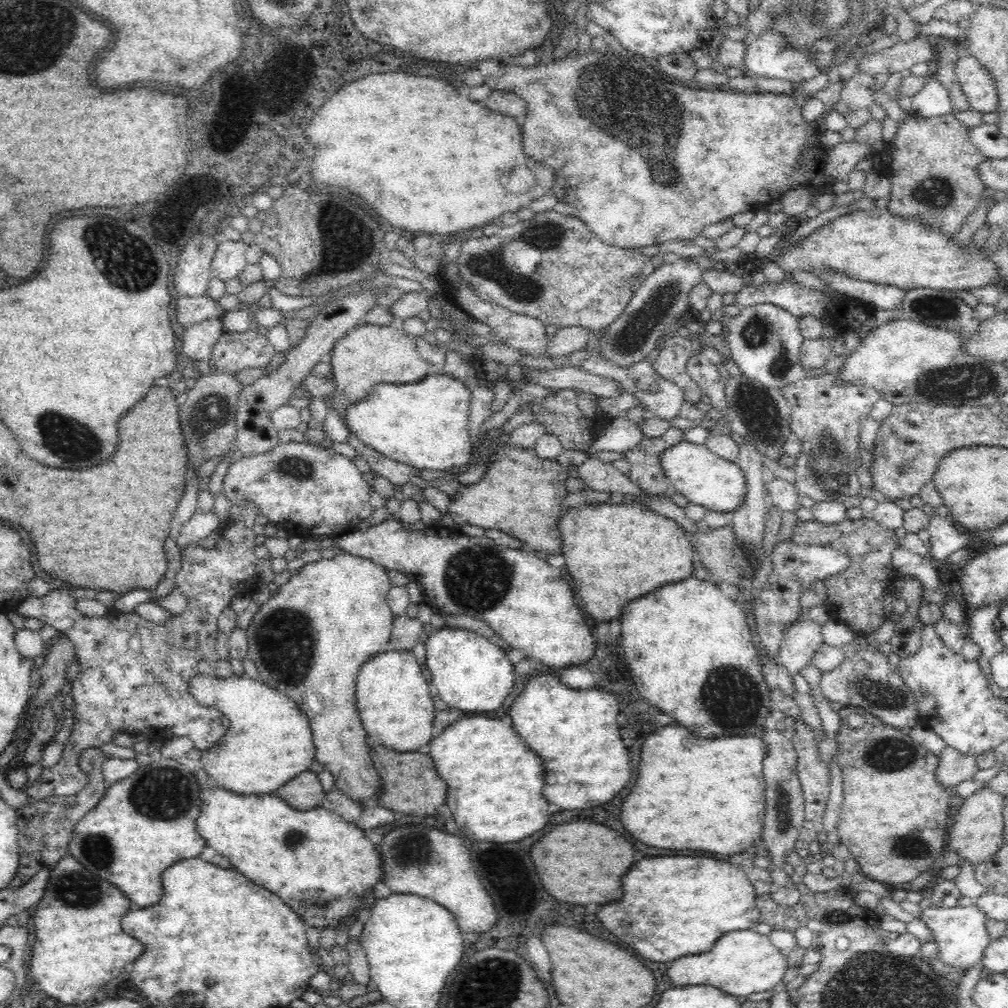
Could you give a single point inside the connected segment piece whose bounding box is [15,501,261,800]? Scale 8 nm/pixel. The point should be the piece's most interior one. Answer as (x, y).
(133, 677)

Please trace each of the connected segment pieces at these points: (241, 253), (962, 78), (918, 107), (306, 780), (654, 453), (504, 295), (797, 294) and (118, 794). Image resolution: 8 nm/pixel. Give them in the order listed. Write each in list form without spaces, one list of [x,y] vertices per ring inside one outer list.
[[[226,239],[226,242],[221,242],[211,264],[212,277],[222,281],[238,278],[248,264],[246,248],[247,245],[242,240]]]
[[[972,55],[955,60],[953,71],[957,84],[970,101],[971,110],[980,113],[995,112],[998,108],[998,90],[991,70]]]
[[[934,76],[914,96],[911,96],[912,113],[934,118],[953,113],[949,92]]]
[[[308,770],[298,774],[274,794],[292,806],[295,810],[308,811],[320,806],[326,792],[316,773]]]
[[[673,431],[662,439],[642,437],[636,447],[624,453],[631,466],[630,479],[648,494],[664,496],[670,483],[660,465],[660,456],[670,446],[676,446],[676,442],[684,441],[683,433]]]
[[[554,209],[536,213],[533,218],[526,219],[525,221],[518,220],[516,224],[500,228],[497,233],[491,236],[484,235],[481,238],[468,237],[466,240],[462,240],[461,251],[457,260],[461,278],[471,287],[471,290],[475,291],[475,294],[483,302],[493,302],[493,304],[502,306],[515,314],[537,318],[545,326],[554,325],[558,329],[568,326],[582,326],[583,328],[588,328],[593,335],[597,334],[601,329],[606,329],[616,318],[620,317],[620,314],[624,312],[628,302],[634,297],[635,292],[640,289],[644,280],[656,270],[651,258],[640,253],[638,249],[623,249],[606,244],[588,230],[588,225],[582,219],[576,215],[560,214],[554,211]]]
[[[782,280],[781,282],[764,282],[761,286],[753,286],[748,284],[736,294],[736,301],[730,306],[721,308],[722,314],[730,316],[738,315],[742,309],[756,304],[772,304],[786,310],[789,314],[796,318],[802,316],[815,316],[824,322],[824,327],[831,326],[837,330],[850,329],[856,332],[860,339],[864,339],[871,331],[874,331],[878,324],[874,321],[874,308],[866,303],[854,299],[853,297],[839,296],[837,292],[822,292],[822,290],[812,290],[800,286],[797,282],[790,280]]]
[[[176,759],[153,760],[151,764],[139,766],[131,776],[107,787],[100,802],[76,823],[68,842],[69,853],[94,876],[120,888],[132,900],[133,907],[152,906],[162,898],[162,872],[172,866],[170,862],[196,858],[207,845],[196,830],[201,805],[200,785],[195,772]]]

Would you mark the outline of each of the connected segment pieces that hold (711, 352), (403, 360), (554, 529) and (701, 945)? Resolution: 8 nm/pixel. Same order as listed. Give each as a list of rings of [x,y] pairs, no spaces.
[[[704,345],[698,354],[688,358],[686,371],[703,394],[710,397],[712,407],[724,413],[728,408],[724,386],[731,376],[726,369],[724,354]]]
[[[360,324],[336,341],[327,358],[338,390],[344,392],[351,404],[366,398],[377,384],[420,382],[439,371],[437,366],[420,356],[412,337],[406,335],[402,328],[392,326]]]
[[[509,441],[490,454],[486,475],[478,482],[460,485],[450,497],[447,513],[458,526],[479,525],[498,529],[528,544],[542,556],[561,555],[558,520],[567,507],[562,505],[568,490],[569,468],[552,458],[538,458],[533,448],[518,448]]]
[[[652,856],[652,858],[642,858],[640,862],[636,862],[630,872],[624,874],[622,878],[622,888],[624,888],[624,896],[618,902],[612,904],[604,904],[598,908],[596,916],[598,920],[616,936],[620,938],[624,944],[632,946],[634,950],[638,950],[642,956],[654,960],[654,962],[672,962],[676,958],[682,956],[690,956],[694,954],[704,954],[708,950],[714,948],[714,944],[722,934],[735,930],[754,929],[759,924],[760,909],[756,906],[755,900],[757,894],[754,893],[753,883],[748,880],[744,871],[734,865],[730,861],[714,860],[714,858],[694,858],[694,856]]]

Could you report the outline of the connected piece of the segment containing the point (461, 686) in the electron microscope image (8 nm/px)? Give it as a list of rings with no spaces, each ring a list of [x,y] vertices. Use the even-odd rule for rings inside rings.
[[[450,626],[431,630],[425,642],[425,657],[432,680],[440,690],[440,698],[450,708],[466,712],[496,710],[502,706],[516,681],[514,666],[504,649],[471,630]]]

